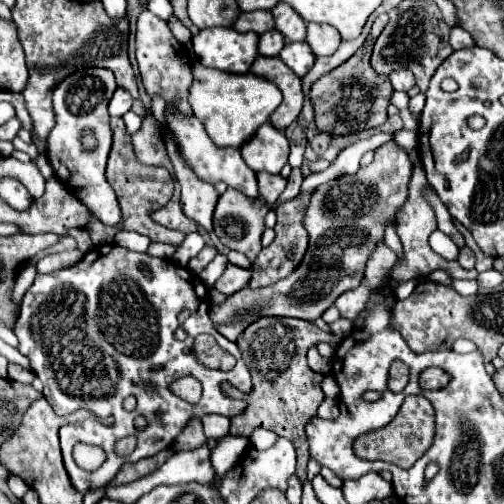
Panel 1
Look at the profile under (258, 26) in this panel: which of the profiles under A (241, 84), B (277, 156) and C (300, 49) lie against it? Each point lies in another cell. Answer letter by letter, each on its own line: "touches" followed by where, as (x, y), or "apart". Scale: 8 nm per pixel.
A: apart
B: apart
C: apart

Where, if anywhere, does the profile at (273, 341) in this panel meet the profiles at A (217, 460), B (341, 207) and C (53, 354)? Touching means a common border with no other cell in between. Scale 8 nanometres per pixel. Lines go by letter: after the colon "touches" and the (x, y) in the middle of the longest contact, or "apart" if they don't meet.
A: touches (239, 434)
B: touches (274, 315)
C: touches (246, 366)

